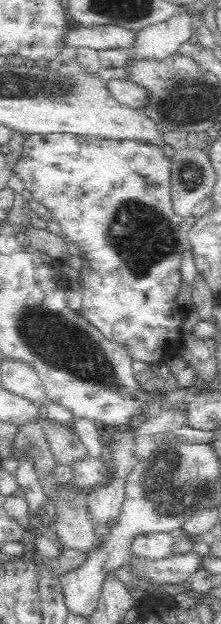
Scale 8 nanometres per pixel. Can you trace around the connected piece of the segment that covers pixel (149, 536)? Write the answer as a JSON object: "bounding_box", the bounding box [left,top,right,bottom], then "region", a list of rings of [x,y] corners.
{"bounding_box":[131,531,176,559],"region":[[[167,531],[139,534],[131,544],[131,551],[151,559],[170,558],[176,554],[175,547],[173,547],[175,542],[174,533]]]}

